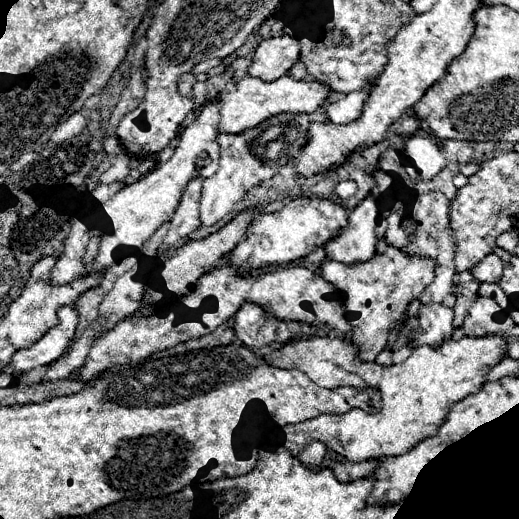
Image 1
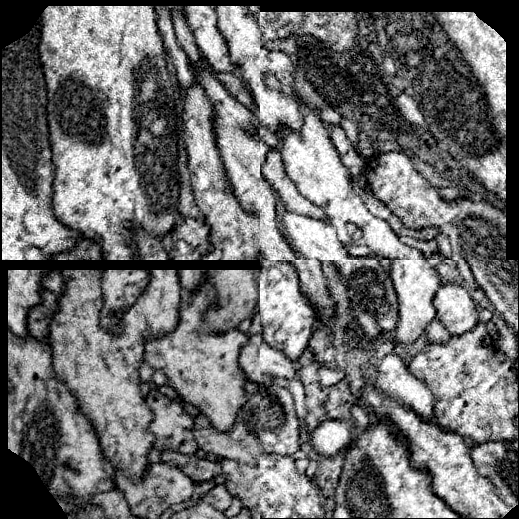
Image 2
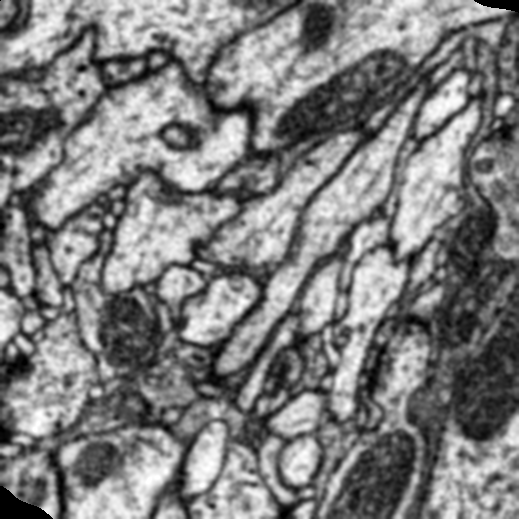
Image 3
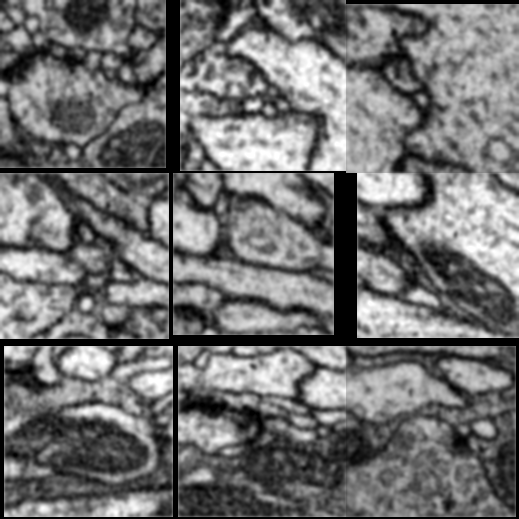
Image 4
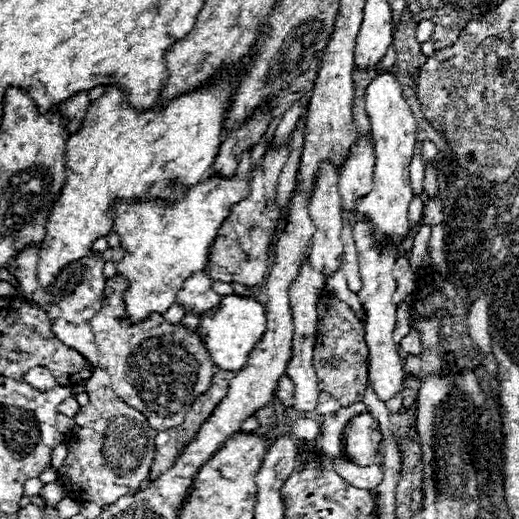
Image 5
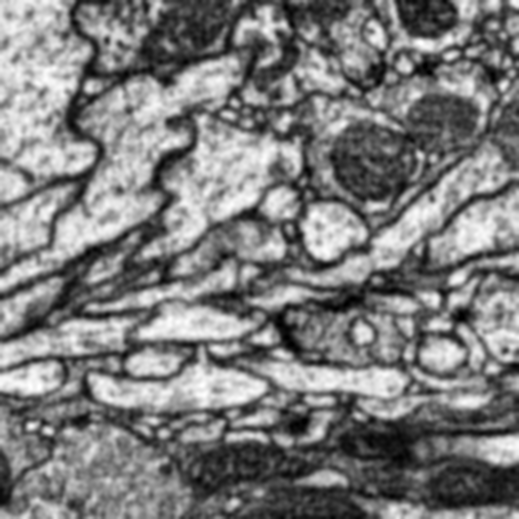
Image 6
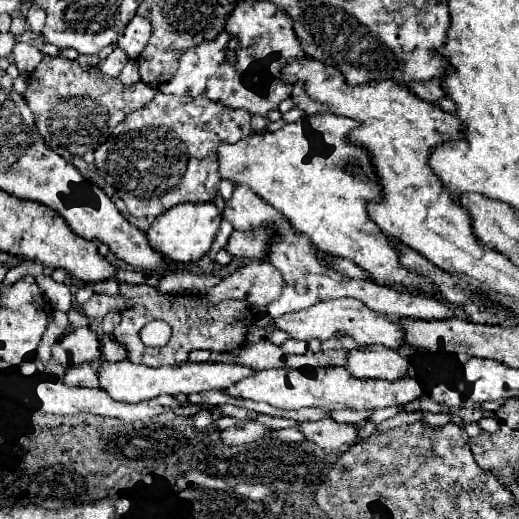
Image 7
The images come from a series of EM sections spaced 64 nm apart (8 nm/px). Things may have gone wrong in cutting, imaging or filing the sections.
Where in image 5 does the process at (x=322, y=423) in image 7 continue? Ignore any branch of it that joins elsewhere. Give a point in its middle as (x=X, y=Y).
(x=433, y=214)

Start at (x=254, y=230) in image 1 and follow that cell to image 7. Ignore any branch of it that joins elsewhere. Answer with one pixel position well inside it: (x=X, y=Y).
(x=185, y=234)

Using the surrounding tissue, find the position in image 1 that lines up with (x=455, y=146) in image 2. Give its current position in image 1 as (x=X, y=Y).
(x=101, y=74)

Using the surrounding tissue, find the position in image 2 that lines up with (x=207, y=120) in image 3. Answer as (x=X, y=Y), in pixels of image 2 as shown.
(x=113, y=249)

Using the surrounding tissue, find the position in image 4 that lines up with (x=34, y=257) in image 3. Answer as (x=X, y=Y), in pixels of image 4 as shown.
(x=188, y=46)

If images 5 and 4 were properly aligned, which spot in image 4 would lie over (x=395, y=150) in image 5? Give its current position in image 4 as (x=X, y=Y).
(x=363, y=394)

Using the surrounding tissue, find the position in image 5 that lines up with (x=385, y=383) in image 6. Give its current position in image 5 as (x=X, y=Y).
(x=385, y=384)

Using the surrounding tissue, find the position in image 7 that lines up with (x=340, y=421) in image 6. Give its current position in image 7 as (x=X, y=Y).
(x=178, y=421)

